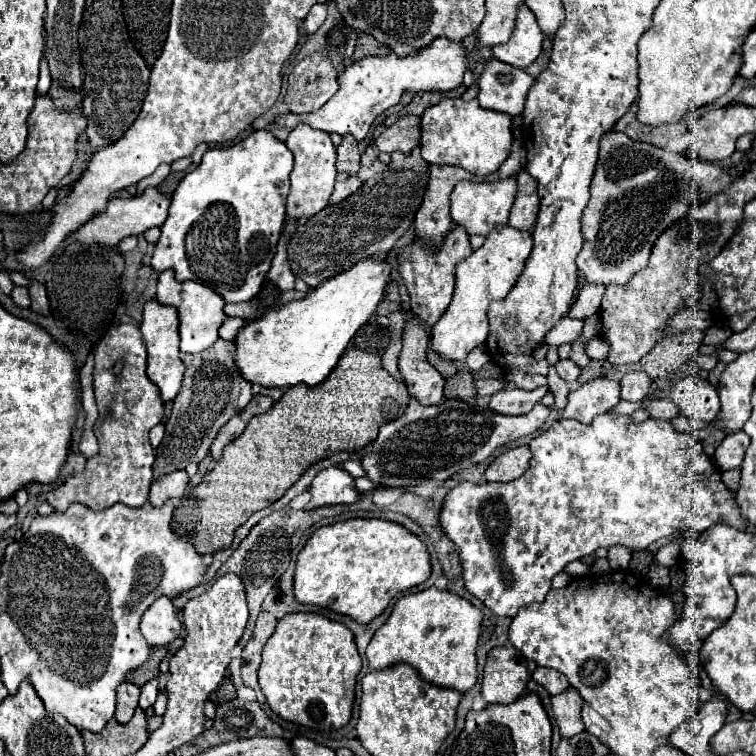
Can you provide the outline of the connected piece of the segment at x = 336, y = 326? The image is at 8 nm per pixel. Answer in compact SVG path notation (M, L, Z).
M371 256L353 264L349 270L343 270L341 274L321 282L317 288L309 290L305 298L287 302L279 308L267 308L255 320L249 320L235 336L235 364L241 376L247 382L261 384L265 388L283 388L283 386L295 386L295 384L315 386L323 382L337 366L353 334L377 310L377 304L383 300L383 294L389 282L389 274L391 274L391 266L385 262L385 258Z

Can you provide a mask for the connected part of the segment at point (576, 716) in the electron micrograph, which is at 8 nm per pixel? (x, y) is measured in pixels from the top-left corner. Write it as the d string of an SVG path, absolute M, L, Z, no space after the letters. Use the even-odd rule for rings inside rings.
M575 688L565 690L563 694L557 694L551 698L555 722L561 730L561 738L571 738L585 730L581 720L581 696Z

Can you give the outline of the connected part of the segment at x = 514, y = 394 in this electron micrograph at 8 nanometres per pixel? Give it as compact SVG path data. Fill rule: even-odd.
M545 386L531 390L531 392L519 390L519 388L505 388L505 390L499 390L491 396L489 406L497 414L521 416L521 414L527 414L545 394L547 394Z

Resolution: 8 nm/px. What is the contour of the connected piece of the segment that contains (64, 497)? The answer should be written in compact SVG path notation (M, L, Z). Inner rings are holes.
M119 324L111 328L95 348L95 400L99 420L93 430L99 440L97 456L89 458L83 472L69 474L65 482L47 492L47 502L63 512L73 502L83 502L91 510L103 510L121 502L125 506L141 506L149 498L153 478L153 448L149 444L149 430L163 418L163 402L157 386L145 374L145 342L141 330L133 324ZM121 362L121 376L115 374L115 364Z

